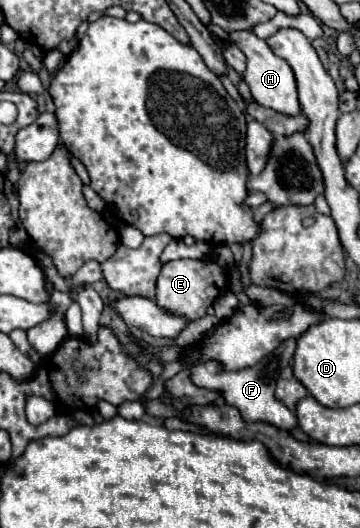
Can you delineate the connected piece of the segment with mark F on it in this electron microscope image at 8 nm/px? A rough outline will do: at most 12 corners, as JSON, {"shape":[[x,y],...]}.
{"shape":[[288,339],[256,365],[224,371],[218,361],[192,365],[196,387],[220,393],[250,423],[284,431],[296,417],[274,397],[290,363]]}

